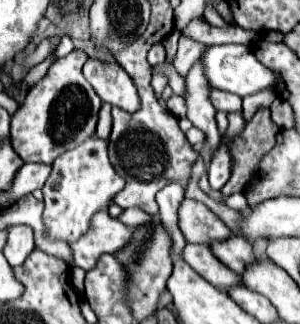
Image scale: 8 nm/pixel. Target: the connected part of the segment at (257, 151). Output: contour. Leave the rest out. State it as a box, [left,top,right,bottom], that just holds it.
[222,109,278,197]

